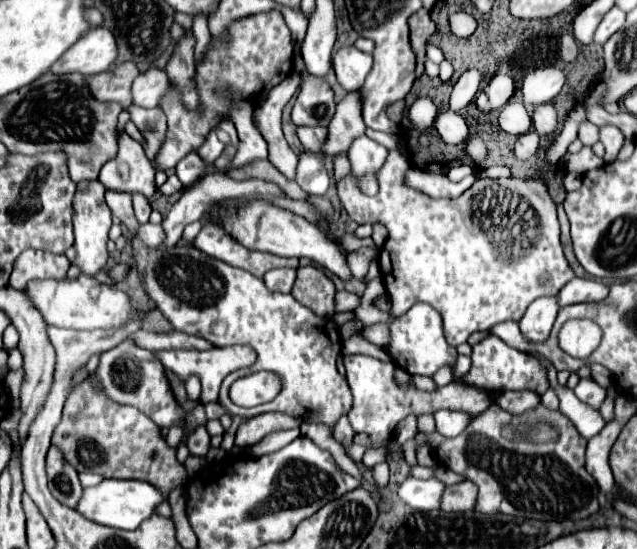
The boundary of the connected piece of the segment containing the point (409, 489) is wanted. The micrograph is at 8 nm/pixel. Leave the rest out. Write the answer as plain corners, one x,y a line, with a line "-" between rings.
407,477
403,481
403,485
399,487
399,495
403,497
403,501
415,509
439,509
439,501
441,501
441,493
445,491
445,483
437,481
437,479
415,479
415,477

